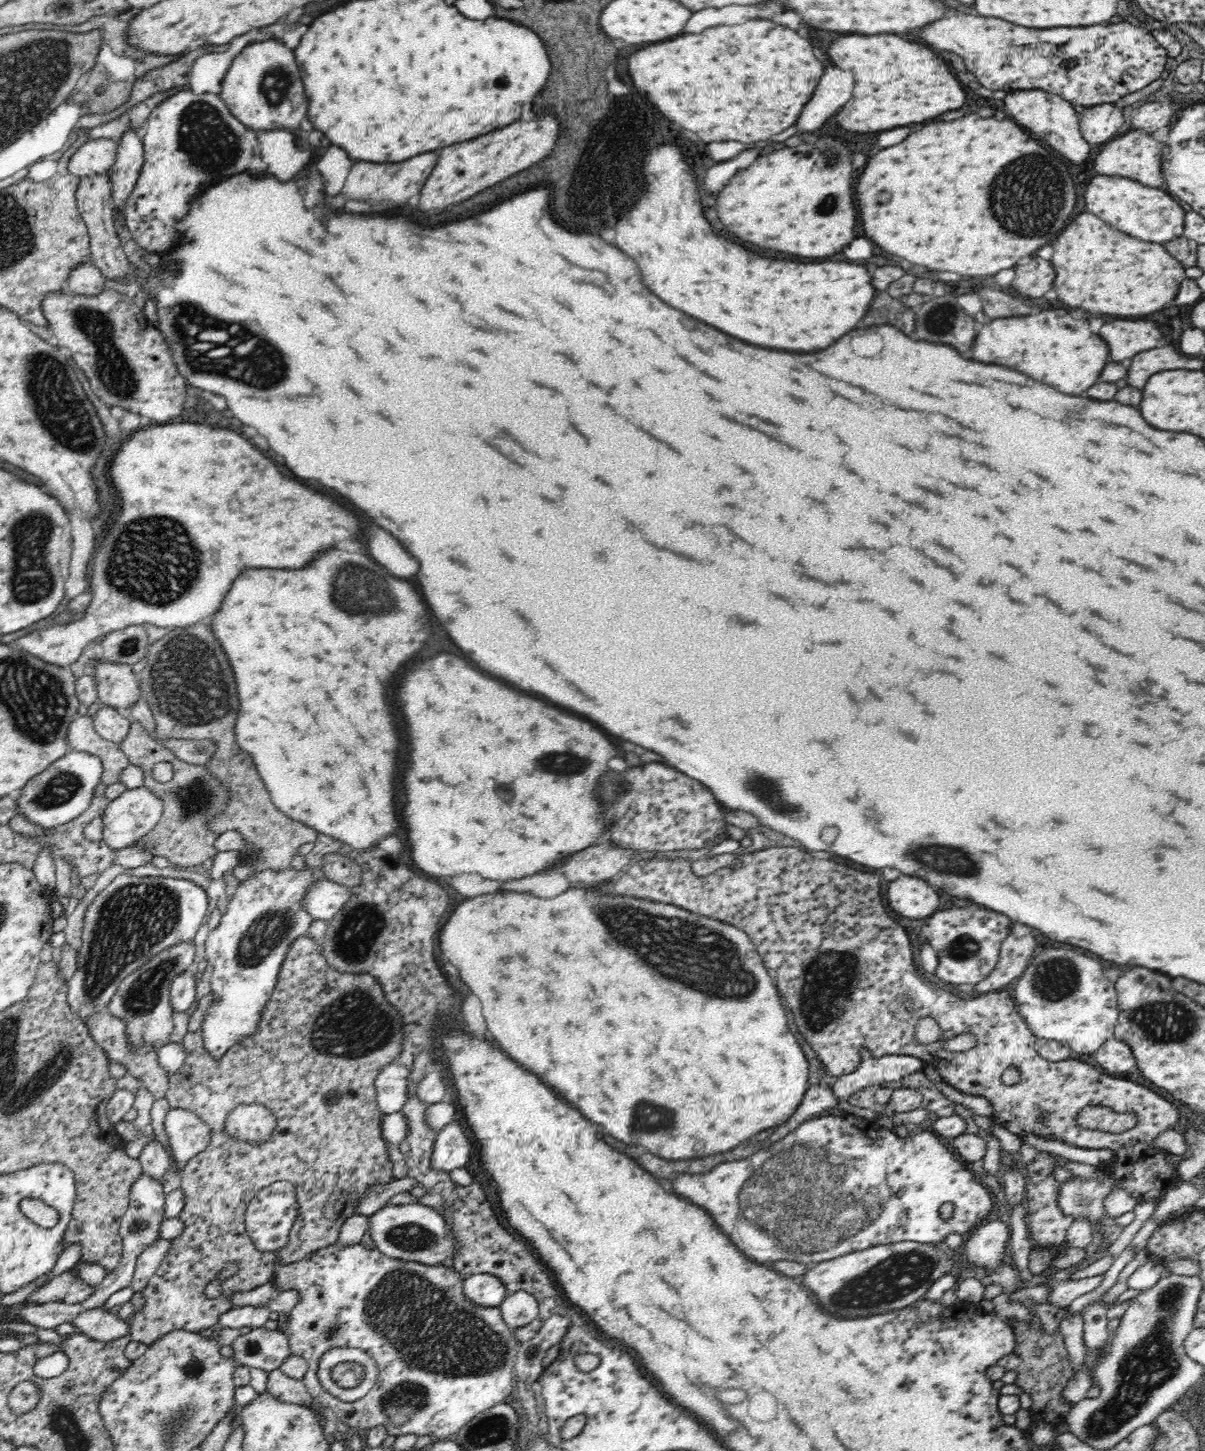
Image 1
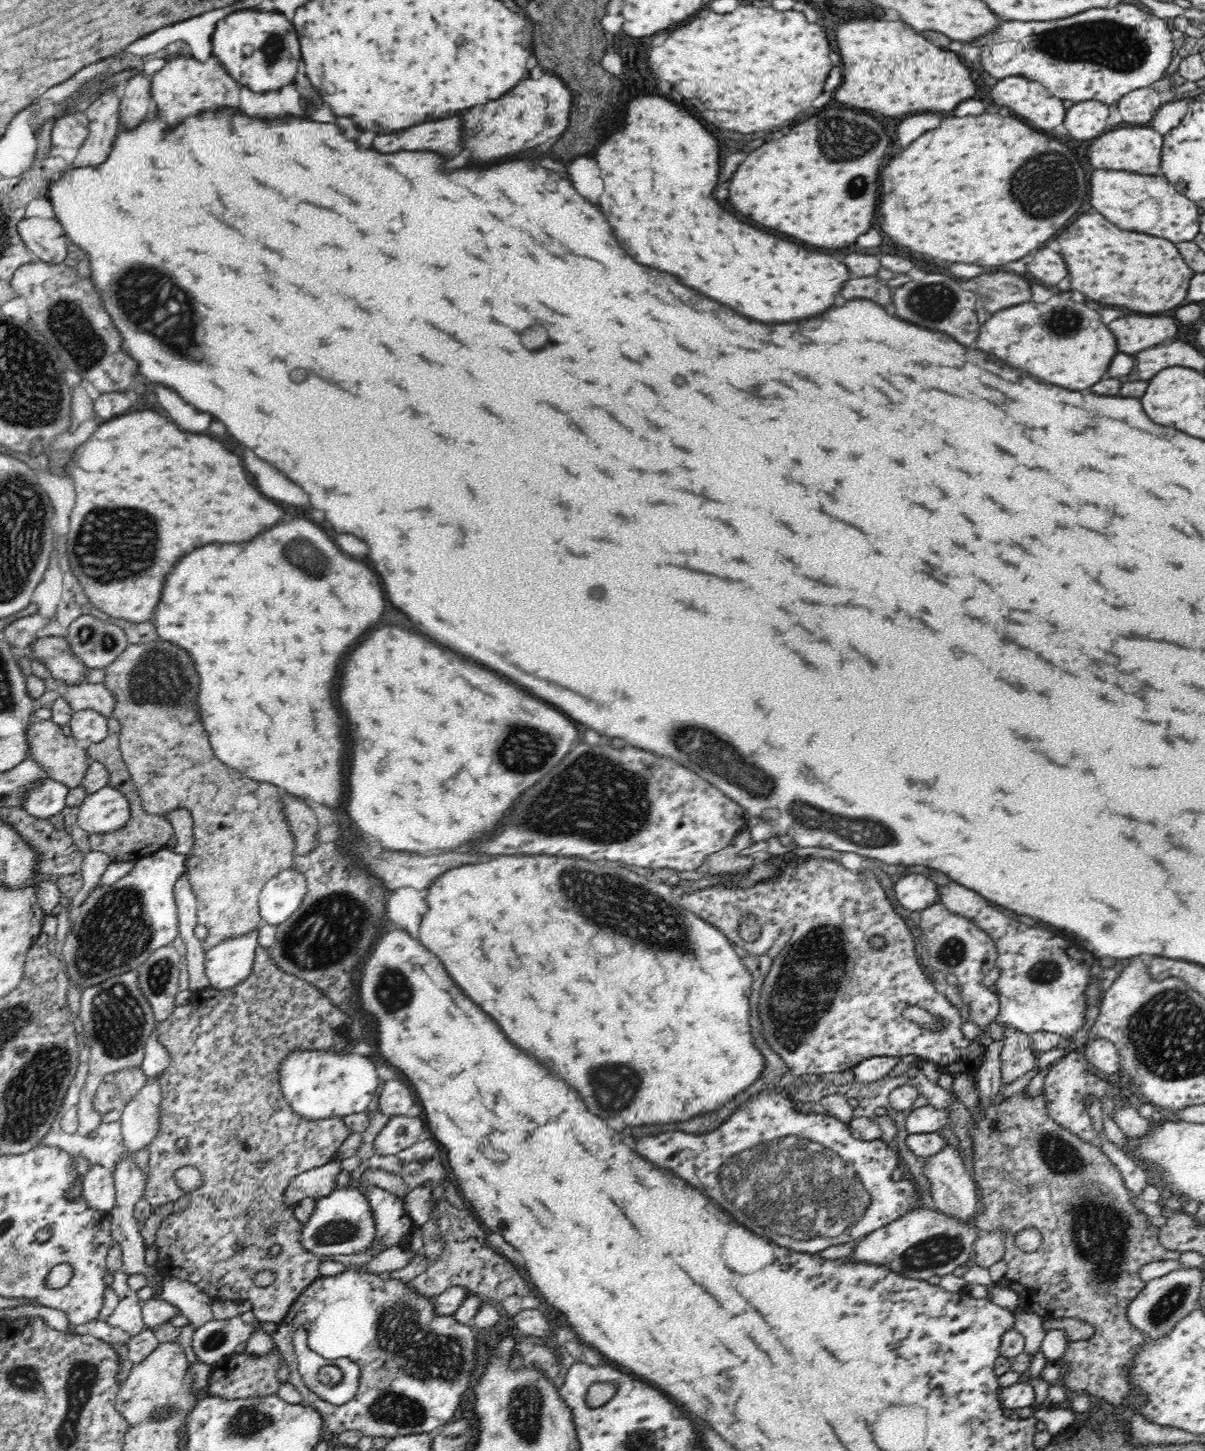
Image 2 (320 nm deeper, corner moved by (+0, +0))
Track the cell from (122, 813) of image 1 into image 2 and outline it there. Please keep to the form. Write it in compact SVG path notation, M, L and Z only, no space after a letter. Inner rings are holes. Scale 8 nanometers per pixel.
M106 786L87 795L78 806L77 821L89 833L100 833L120 828L130 817L125 795L116 788Z

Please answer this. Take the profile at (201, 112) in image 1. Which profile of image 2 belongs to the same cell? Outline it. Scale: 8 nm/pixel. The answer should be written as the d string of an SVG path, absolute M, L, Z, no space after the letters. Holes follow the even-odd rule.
M210 53L210 58L206 60L196 60L191 54L174 54L164 60L164 66L154 73L151 79L151 95L170 126L184 122L186 116L196 112L214 112L220 106L240 108L240 88L236 86L236 80L232 80L232 76L224 72L226 68L213 53Z

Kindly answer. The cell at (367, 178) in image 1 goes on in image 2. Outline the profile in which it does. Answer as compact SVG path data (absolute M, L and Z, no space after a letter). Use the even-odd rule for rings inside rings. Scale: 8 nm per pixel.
M462 118L422 122L404 132L380 134L372 146L384 154L394 154L398 150L434 150L452 158L462 150Z

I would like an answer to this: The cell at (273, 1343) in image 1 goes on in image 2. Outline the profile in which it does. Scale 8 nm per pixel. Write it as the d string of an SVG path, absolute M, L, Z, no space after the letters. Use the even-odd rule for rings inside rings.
M240 1317L228 1320L213 1318L210 1323L206 1322L194 1330L191 1349L197 1362L212 1365L236 1352L236 1346L247 1343L257 1329L264 1329L272 1337L278 1326L272 1322L244 1324Z

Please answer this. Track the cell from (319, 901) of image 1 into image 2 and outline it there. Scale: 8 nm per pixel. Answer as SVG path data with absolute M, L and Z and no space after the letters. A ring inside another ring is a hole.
M286 869L271 878L259 894L258 908L262 923L285 922L300 906L306 894L306 879L296 869Z

